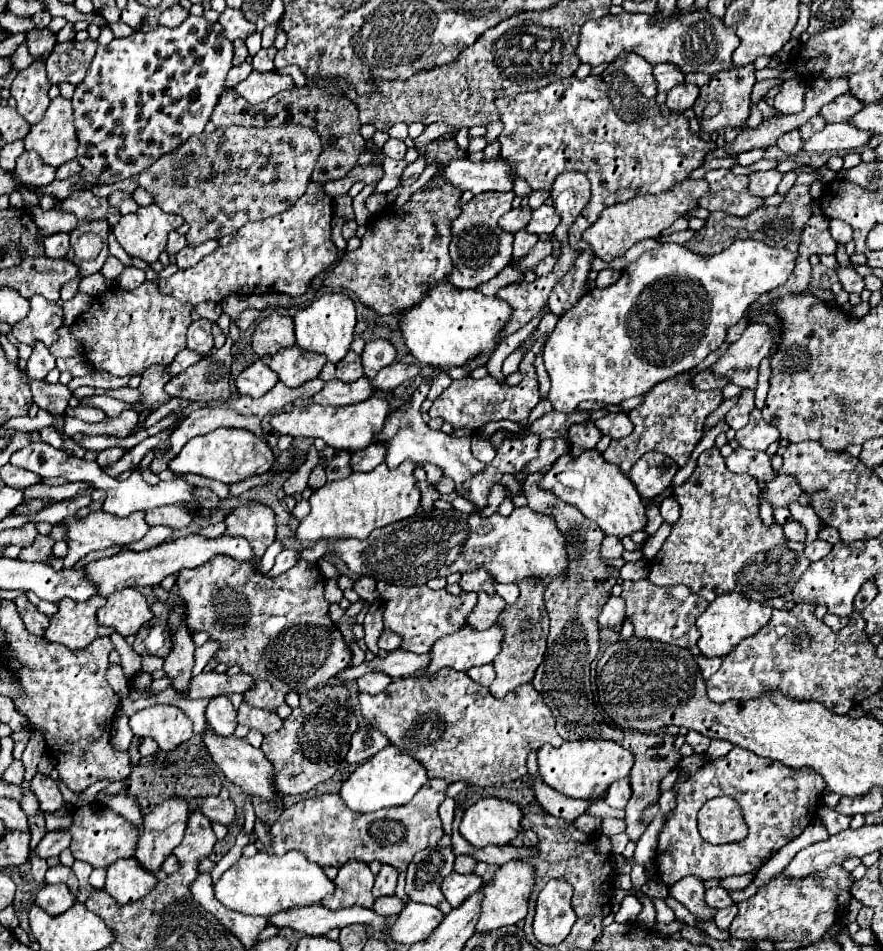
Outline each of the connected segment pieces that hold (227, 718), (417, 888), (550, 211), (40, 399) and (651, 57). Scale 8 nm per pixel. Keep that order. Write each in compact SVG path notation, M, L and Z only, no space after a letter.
M214 697L206 707L206 723L216 735L232 735L238 721L228 697Z
M440 847L436 853L416 853L406 873L406 893L410 901L420 901L450 913L452 907L440 893L442 879L454 871L456 853L452 847Z
M542 205L542 207L532 211L532 221L528 223L526 231L528 233L536 233L536 235L540 235L540 233L552 235L552 231L558 227L558 223L560 223L560 217L556 217L554 207Z
M22 371L24 377L28 379L28 387L34 395L34 403L40 407L40 409L46 409L46 411L56 411L60 415L66 413L68 409L68 401L72 397L72 391L68 389L68 385L62 385L62 383L56 383L56 385L50 385L46 381L34 381L26 375L26 371Z
M708 9L692 11L684 15L674 15L668 21L650 25L650 17L644 13L618 13L604 15L600 19L586 21L580 29L580 45L576 55L582 63L590 63L592 67L600 63L612 63L622 51L634 51L642 55L652 65L656 63L674 63L684 73L704 71L716 75L720 71L732 69L732 53L738 47L740 39L732 29L726 29L722 19L708 13Z

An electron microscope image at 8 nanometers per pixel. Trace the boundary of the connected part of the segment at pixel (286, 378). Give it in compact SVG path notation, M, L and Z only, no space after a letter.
M294 345L294 347L280 349L280 353L276 353L272 357L270 369L278 373L278 377L280 377L280 381L284 385L298 387L298 385L318 377L320 369L324 365L326 365L324 355L308 353L308 351L300 349L298 345Z

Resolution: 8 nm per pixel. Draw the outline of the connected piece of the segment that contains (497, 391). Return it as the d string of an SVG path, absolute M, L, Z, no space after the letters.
M542 335L536 345L524 355L522 363L520 363L520 373L522 373L522 381L512 387L506 382L498 383L494 377L484 377L484 379L458 379L452 381L452 385L448 389L442 391L442 395L432 403L430 407L430 417L442 417L444 421L452 423L454 429L460 427L470 427L470 429L478 429L490 421L500 421L500 419L510 419L516 421L520 425L526 425L530 411L536 407L536 403L540 401L540 391L538 391L538 377L536 377L536 367L534 367L534 359L536 355L544 349L546 345L546 337Z

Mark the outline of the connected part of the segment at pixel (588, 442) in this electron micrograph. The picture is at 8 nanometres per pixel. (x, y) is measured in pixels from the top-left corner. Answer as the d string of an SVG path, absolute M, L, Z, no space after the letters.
M594 421L576 423L568 431L568 439L572 441L572 449L576 449L576 453L580 453L580 449L592 449L592 447L596 447L600 437L602 437L602 433L596 429Z

